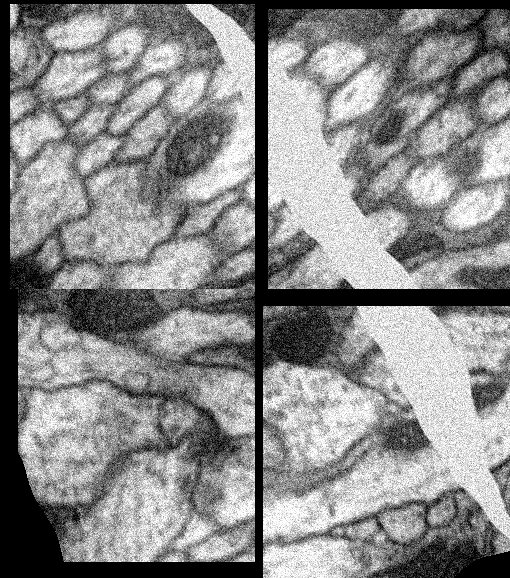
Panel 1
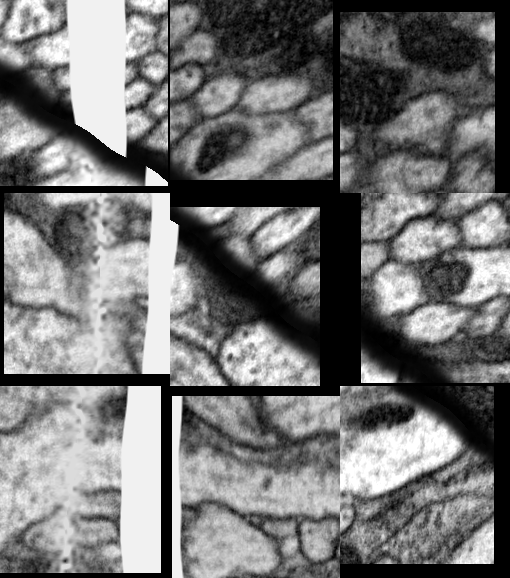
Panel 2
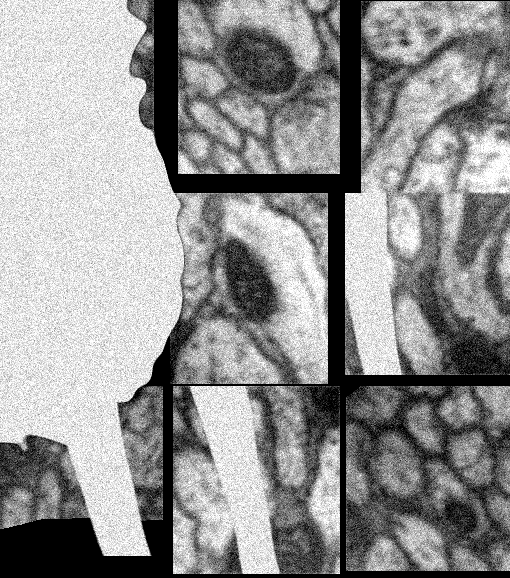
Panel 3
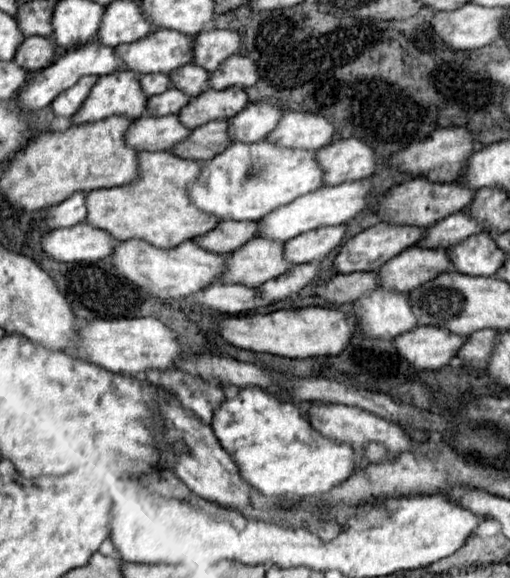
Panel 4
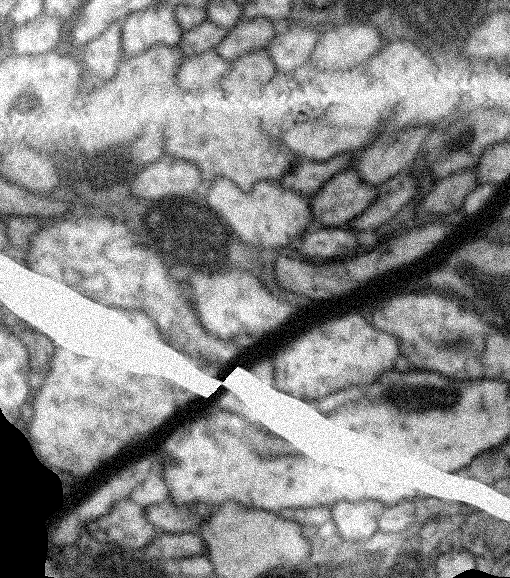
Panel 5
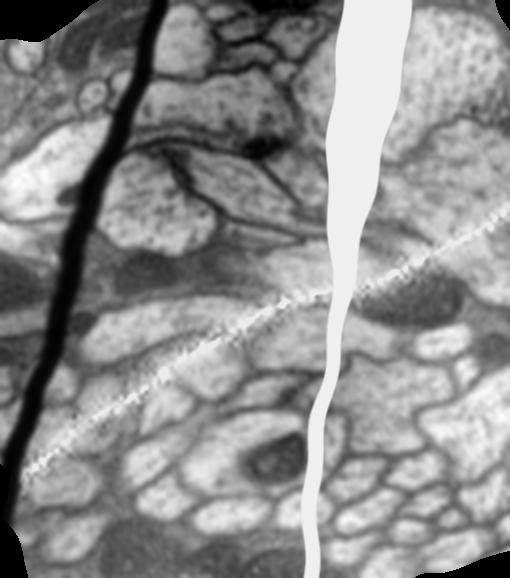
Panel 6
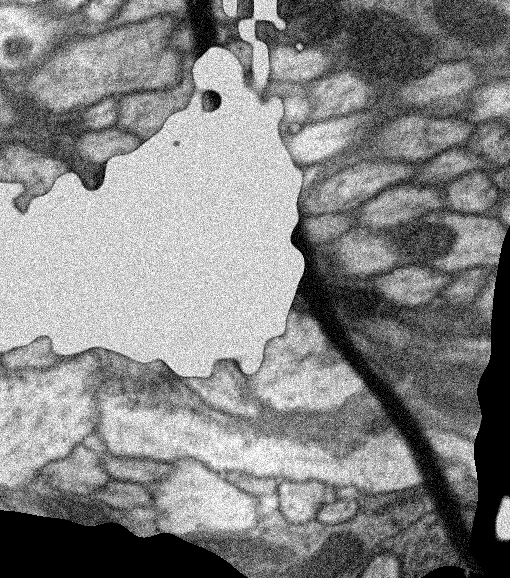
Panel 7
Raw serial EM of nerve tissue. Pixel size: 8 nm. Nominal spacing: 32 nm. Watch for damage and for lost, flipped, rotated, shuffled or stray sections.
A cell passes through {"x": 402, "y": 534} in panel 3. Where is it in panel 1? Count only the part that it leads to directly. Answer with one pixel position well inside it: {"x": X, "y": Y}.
{"x": 356, "y": 100}

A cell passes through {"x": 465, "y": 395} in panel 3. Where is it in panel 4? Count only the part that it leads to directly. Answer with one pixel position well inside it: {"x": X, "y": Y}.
{"x": 475, "y": 255}

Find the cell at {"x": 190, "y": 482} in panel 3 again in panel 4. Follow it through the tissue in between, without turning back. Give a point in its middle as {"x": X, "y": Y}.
{"x": 179, "y": 273}

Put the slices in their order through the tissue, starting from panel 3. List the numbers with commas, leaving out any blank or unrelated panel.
3, 1, 5, 6, 2, 7, 4

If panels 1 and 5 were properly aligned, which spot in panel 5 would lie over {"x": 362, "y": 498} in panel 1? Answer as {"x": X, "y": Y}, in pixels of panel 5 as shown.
{"x": 320, "y": 484}

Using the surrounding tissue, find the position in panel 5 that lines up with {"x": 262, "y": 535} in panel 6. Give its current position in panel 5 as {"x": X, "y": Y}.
{"x": 321, "y": 28}

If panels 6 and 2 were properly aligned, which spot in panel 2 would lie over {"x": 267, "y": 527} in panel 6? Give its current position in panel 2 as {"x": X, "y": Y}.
{"x": 253, "y": 77}

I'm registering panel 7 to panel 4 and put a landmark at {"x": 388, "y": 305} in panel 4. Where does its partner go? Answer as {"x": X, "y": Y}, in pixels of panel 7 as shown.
{"x": 360, "y": 247}

